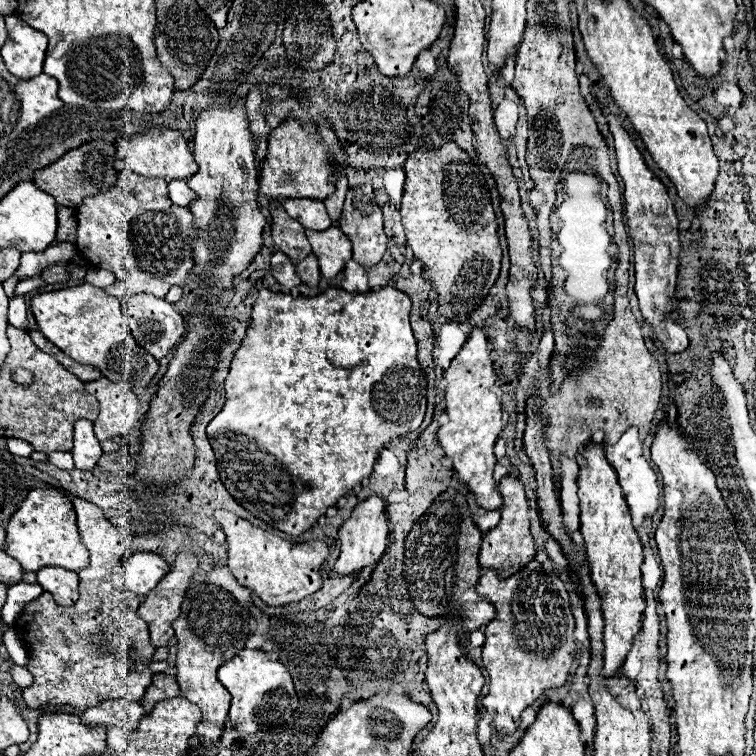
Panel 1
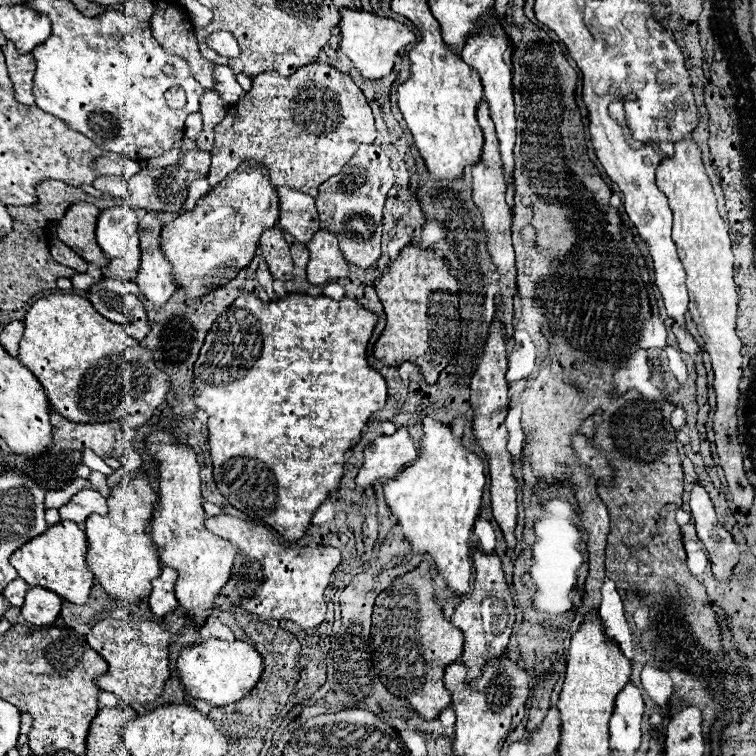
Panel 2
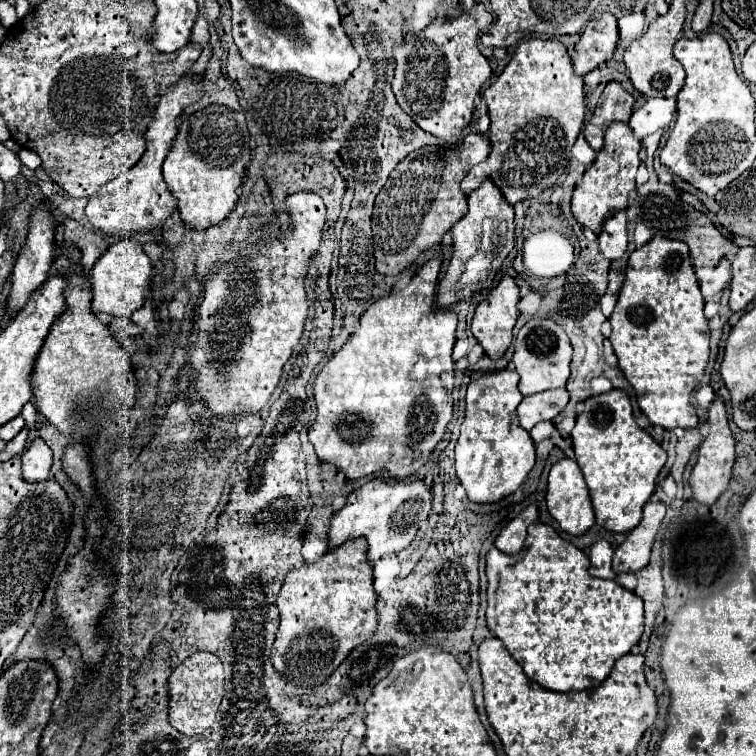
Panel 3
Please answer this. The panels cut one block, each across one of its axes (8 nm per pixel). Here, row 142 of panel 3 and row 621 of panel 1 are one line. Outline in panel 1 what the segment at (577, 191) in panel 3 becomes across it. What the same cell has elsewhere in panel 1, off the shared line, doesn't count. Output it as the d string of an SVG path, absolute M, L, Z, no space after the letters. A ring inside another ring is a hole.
M588 444L584 448L586 468L578 476L578 496L580 496L580 532L586 546L590 578L602 598L604 614L604 676L612 678L624 664L634 636L640 630L640 618L646 608L644 588L642 588L642 544L636 530L632 528L632 518L628 504L622 496L618 478L604 458L602 446Z

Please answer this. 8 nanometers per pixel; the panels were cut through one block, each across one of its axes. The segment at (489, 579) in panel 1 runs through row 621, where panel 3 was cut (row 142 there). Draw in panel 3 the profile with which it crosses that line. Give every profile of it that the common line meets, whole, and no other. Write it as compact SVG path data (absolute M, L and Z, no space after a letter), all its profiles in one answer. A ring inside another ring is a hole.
M528 38L526 42L518 44L504 72L496 78L496 84L490 84L490 88L484 92L484 100L488 104L488 114L490 114L488 138L492 142L492 150L484 162L474 166L466 174L466 178L462 180L462 192L470 194L480 186L482 180L492 178L510 204L536 198L538 194L542 194L542 190L554 186L568 168L566 158L570 156L570 150L576 142L578 132L582 130L584 116L586 116L584 76L574 74L572 60L562 42L550 38L548 40Z

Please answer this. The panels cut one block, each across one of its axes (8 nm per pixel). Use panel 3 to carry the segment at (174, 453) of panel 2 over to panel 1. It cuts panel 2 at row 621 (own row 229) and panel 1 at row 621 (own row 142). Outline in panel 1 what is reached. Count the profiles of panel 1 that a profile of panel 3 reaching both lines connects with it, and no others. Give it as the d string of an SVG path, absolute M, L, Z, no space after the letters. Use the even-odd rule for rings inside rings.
M192 584L182 600L182 612L172 622L172 628L178 640L176 680L180 696L200 706L202 720L196 726L196 734L204 746L210 746L218 742L230 710L230 692L216 678L216 670L244 650L244 642L250 636L250 612L220 586Z

